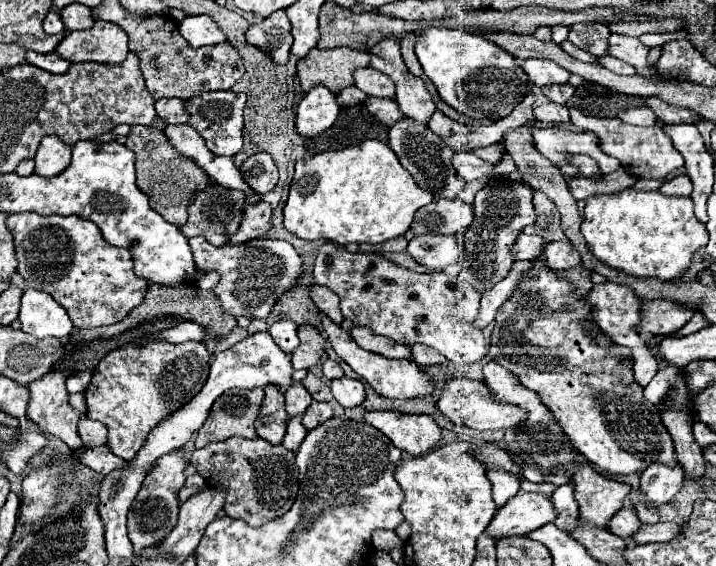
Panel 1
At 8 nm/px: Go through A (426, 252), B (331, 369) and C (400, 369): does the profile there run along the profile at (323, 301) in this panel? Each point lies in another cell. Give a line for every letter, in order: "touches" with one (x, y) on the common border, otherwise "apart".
A: apart
B: apart
C: touches (329, 318)

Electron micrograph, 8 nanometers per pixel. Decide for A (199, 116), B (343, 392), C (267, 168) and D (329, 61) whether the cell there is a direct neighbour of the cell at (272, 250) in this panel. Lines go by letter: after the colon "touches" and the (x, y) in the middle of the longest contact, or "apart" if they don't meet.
A: apart
B: apart
C: apart
D: apart

